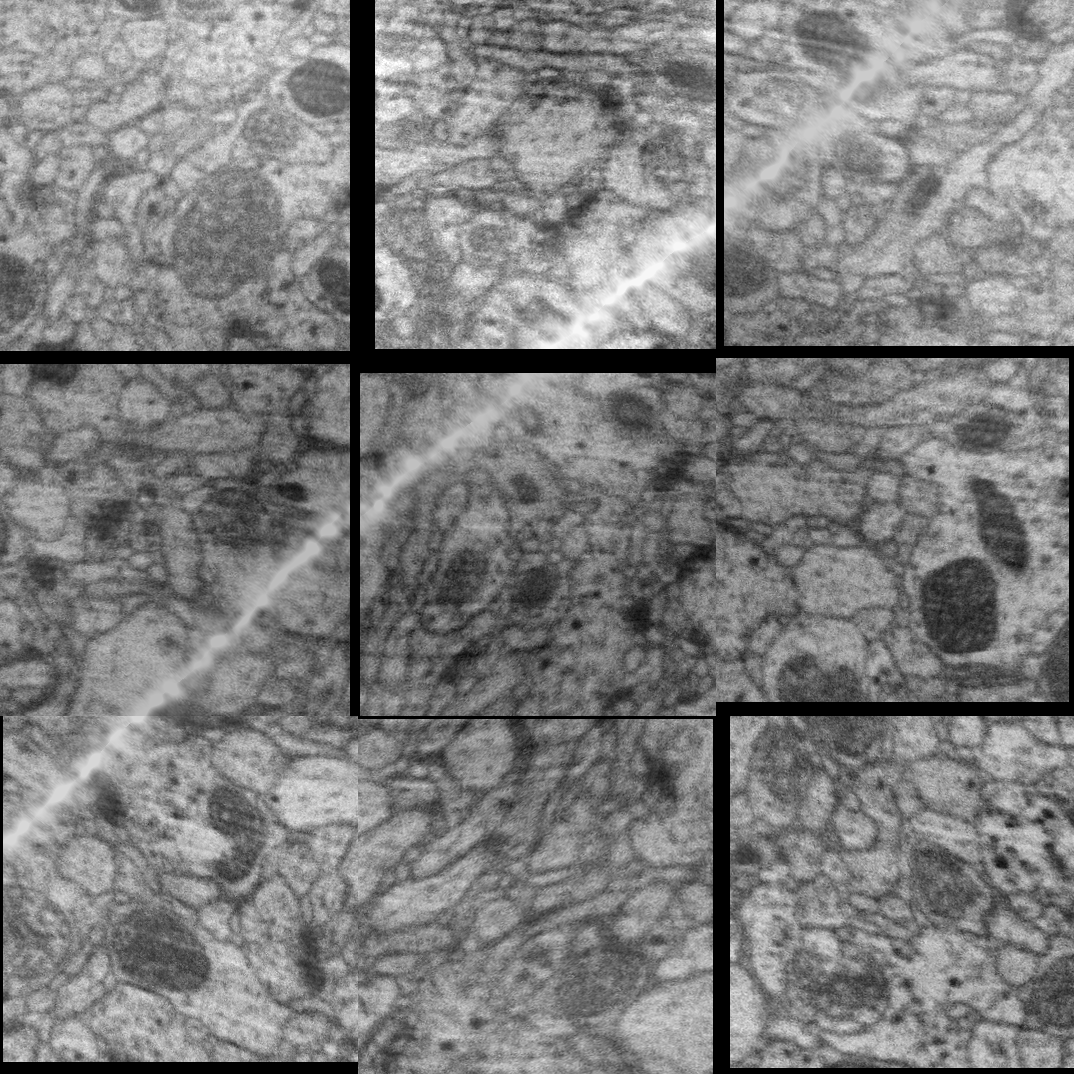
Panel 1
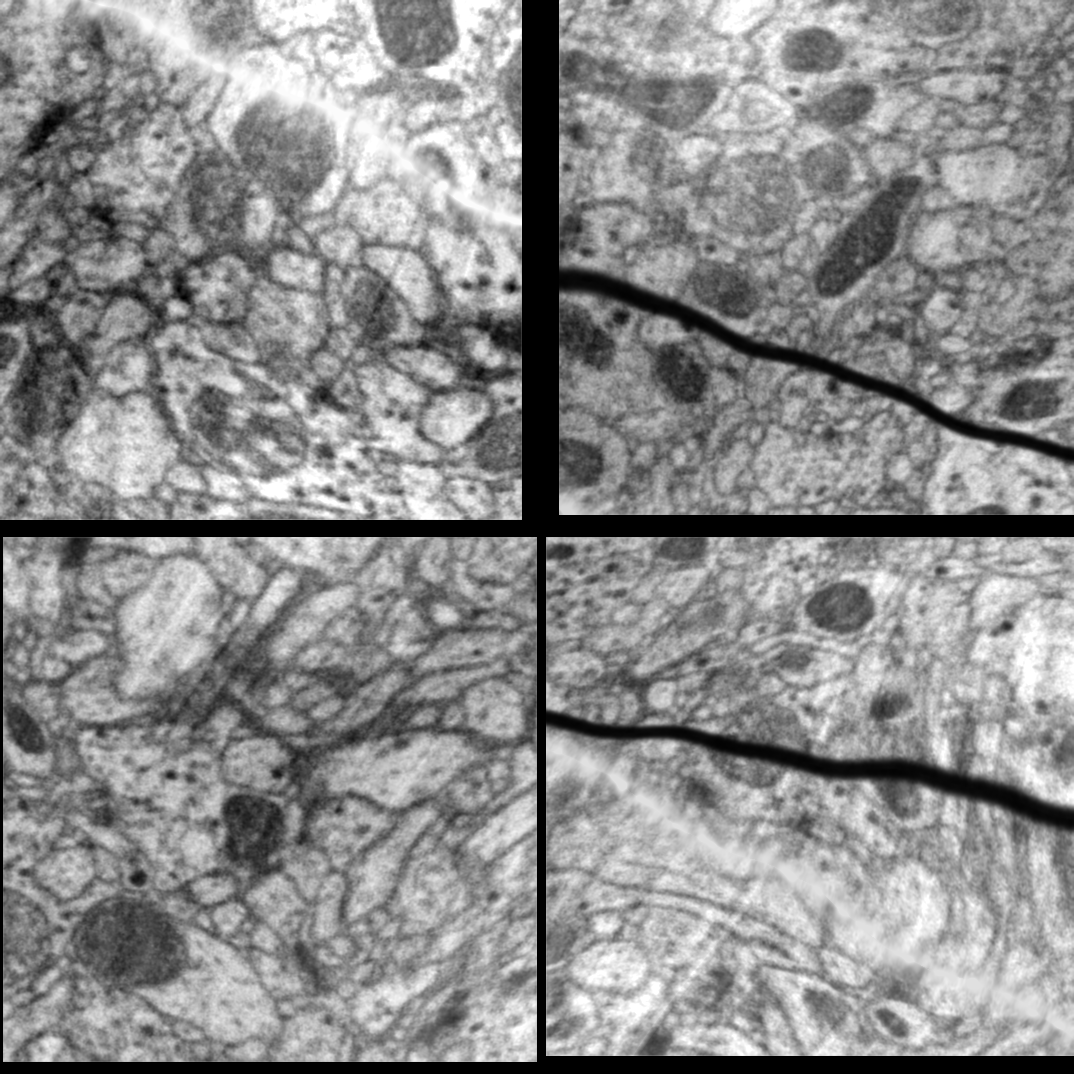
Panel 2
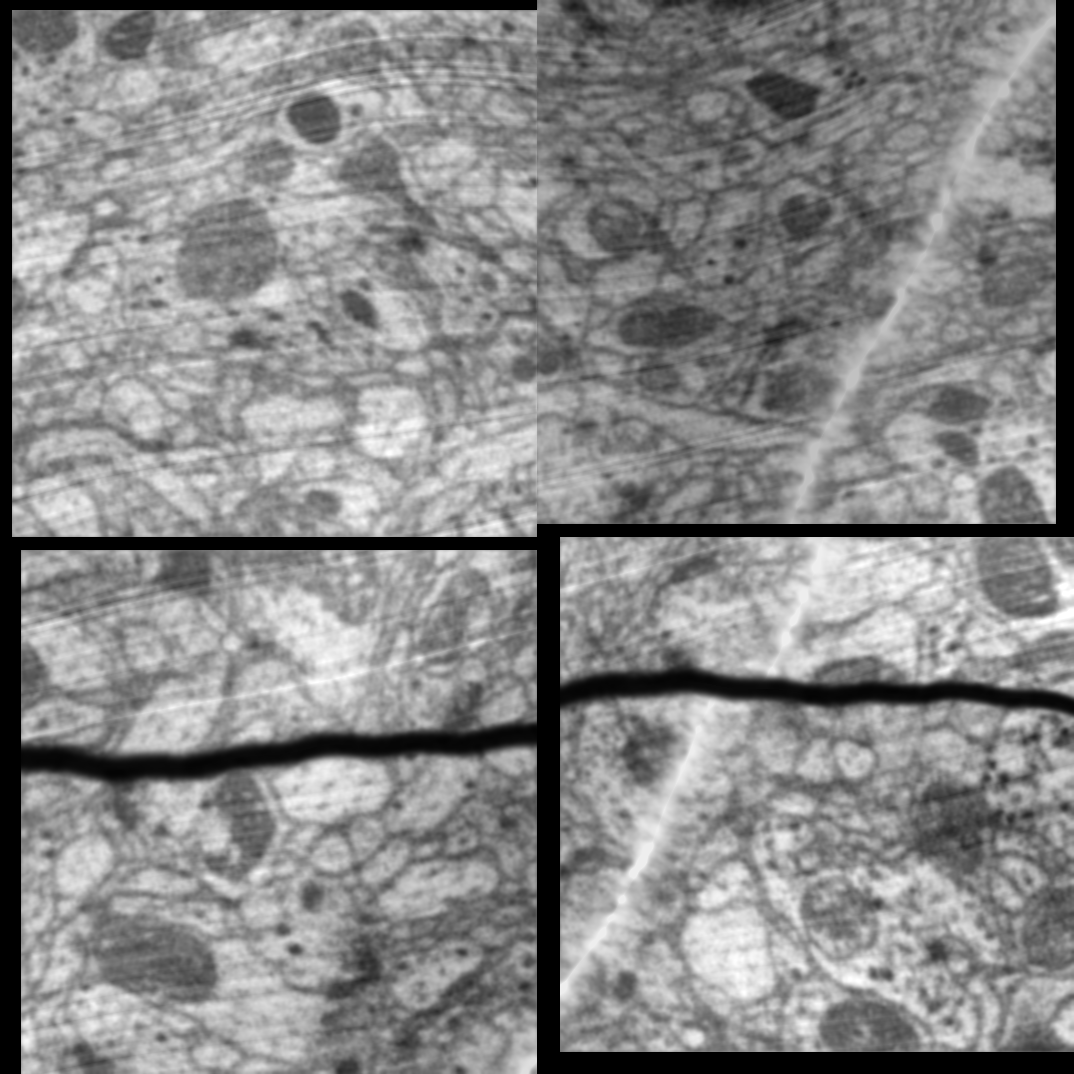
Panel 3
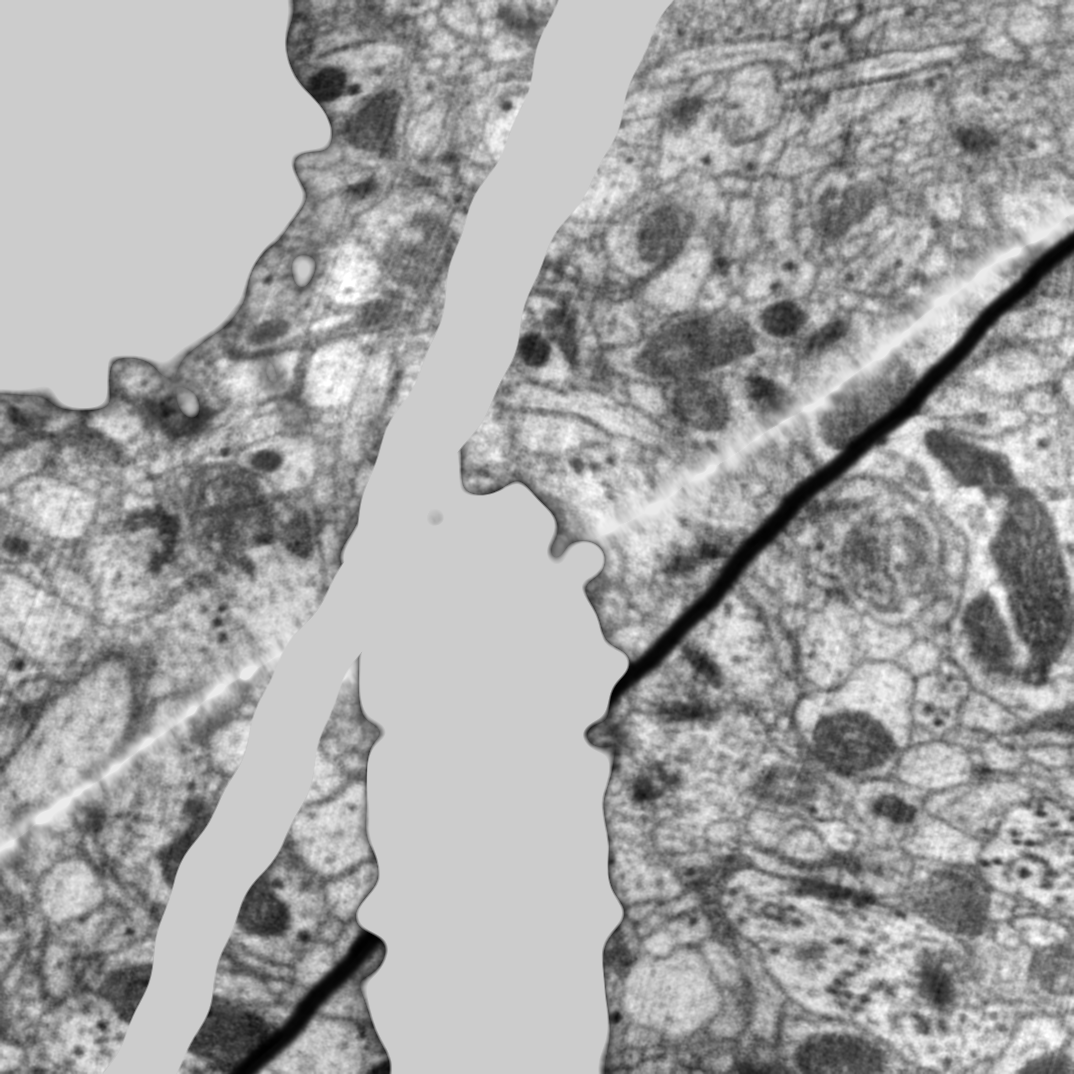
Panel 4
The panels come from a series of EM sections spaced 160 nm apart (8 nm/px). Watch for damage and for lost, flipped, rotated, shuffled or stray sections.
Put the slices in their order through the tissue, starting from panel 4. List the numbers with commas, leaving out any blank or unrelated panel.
4, 3, 1, 2

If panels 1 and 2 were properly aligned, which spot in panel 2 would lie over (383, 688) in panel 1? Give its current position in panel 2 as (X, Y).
(409, 639)

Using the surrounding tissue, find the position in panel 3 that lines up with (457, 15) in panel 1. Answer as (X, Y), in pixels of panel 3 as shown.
(420, 57)

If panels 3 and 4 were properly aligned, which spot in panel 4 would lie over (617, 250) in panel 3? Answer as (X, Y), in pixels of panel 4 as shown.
(666, 257)

